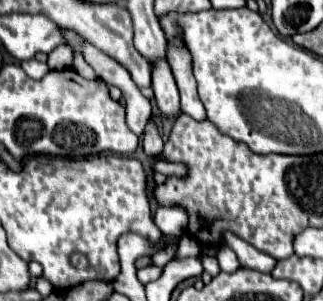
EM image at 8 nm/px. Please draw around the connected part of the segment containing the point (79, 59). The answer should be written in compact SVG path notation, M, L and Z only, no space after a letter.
M72 49L72 53L74 53L74 69L76 69L82 77L86 77L86 79L96 77L94 71L92 71L92 67L84 61L84 55L82 55L80 51L76 51L76 49Z

